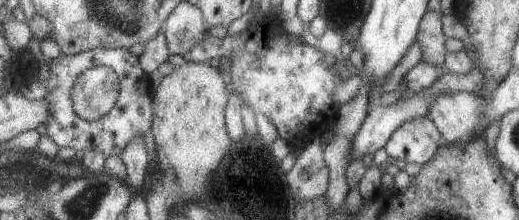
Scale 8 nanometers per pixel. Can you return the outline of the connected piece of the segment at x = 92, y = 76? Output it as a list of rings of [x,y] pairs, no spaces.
[[[108,66],[86,68],[72,87],[72,109],[82,119],[104,117],[118,99],[118,76]]]

